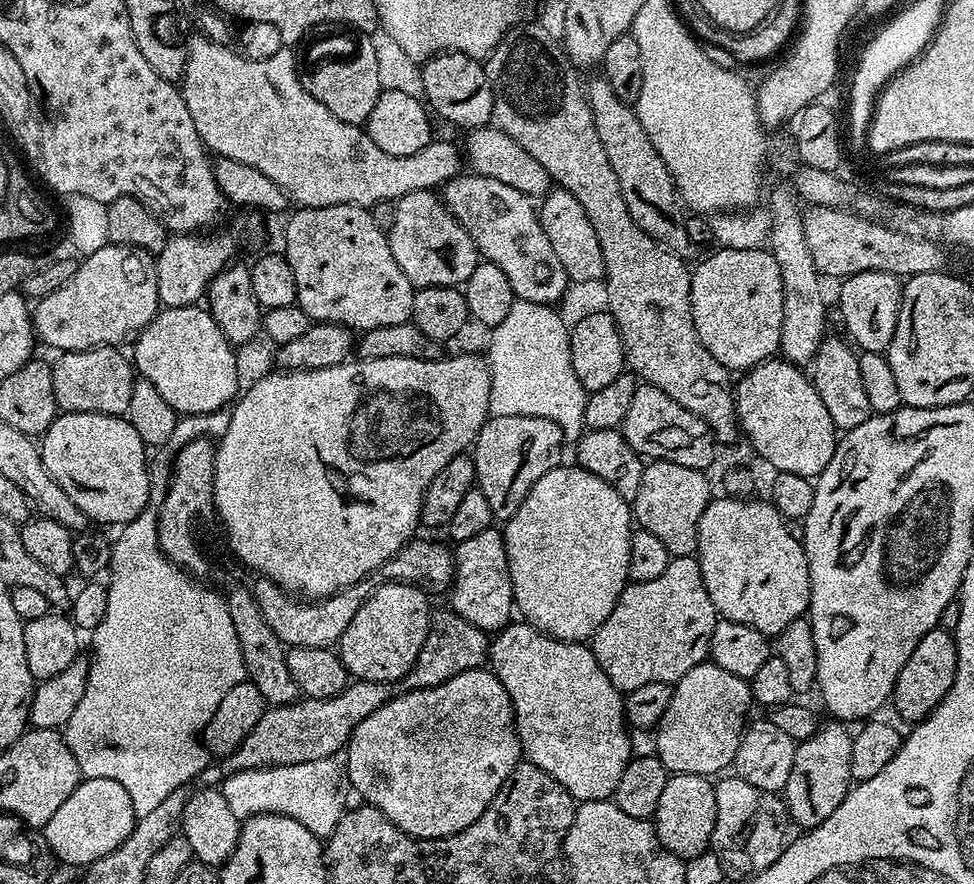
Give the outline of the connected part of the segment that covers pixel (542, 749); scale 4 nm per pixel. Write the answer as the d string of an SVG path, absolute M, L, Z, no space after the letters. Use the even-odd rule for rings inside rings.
M509 622L505 628L501 628L499 632L491 637L490 670L502 682L506 694L510 694L514 723L516 725L516 735L520 737L520 747L523 755L526 757L527 763L546 770L546 774L550 774L550 778L554 778L554 782L562 785L572 795L572 799L577 802L583 802L585 800L607 800L615 797L618 778L622 778L622 770L626 770L629 760L633 759L634 755L631 748L630 732L626 727L626 721L624 719L624 696L614 686L614 682L610 682L610 678L606 678L602 666L598 666L598 662L594 658L591 647L584 642L555 640L553 636L547 636L545 632L539 632L531 624Z

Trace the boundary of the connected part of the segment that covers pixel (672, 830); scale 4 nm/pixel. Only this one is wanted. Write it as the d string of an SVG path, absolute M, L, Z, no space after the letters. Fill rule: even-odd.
M681 772L669 775L666 787L658 797L658 810L654 817L656 837L667 852L687 862L709 851L716 818L716 787L707 776Z

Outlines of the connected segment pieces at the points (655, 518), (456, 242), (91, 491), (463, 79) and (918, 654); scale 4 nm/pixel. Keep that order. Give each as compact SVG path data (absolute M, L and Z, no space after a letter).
M652 460L645 463L644 473L638 482L636 495L631 497L630 507L641 529L666 546L669 557L690 556L698 546L698 522L709 500L713 499L714 488L709 484L707 475L699 468L678 466L678 462Z
M432 190L411 192L395 201L395 205L394 226L387 232L388 241L394 262L402 266L408 281L416 288L455 288L467 282L476 269L478 253L470 234L452 216L443 199Z
M60 412L56 420L45 430L38 447L42 454L42 462L46 462L46 470L50 470L50 478L70 494L70 502L86 514L89 521L100 524L116 524L123 526L138 518L148 504L148 465L149 453L142 438L138 438L138 430L130 426L124 416L107 416L93 412Z
M442 52L438 56L431 56L429 60L423 61L420 72L420 84L424 87L423 99L427 107L433 113L436 112L444 120L457 124L463 130L483 128L492 120L492 87L486 78L486 70L483 63L477 57L467 56L461 52Z
M937 626L922 638L922 642L918 642L918 646L914 646L914 654L910 654L906 666L902 666L902 674L898 674L898 682L892 691L891 707L896 707L897 714L904 720L925 720L944 701L950 686L954 686L957 670L955 635L949 629L947 632L944 626Z

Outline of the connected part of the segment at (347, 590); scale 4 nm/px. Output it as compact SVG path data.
M257 575L256 581L250 584L250 591L262 618L266 618L270 630L278 634L278 638L288 648L331 648L335 649L340 643L346 626L350 626L350 618L358 614L358 606L372 593L374 584L371 579L365 578L346 586L341 592L333 596L321 596L305 602L295 595L289 594L283 588L267 580L264 576Z

